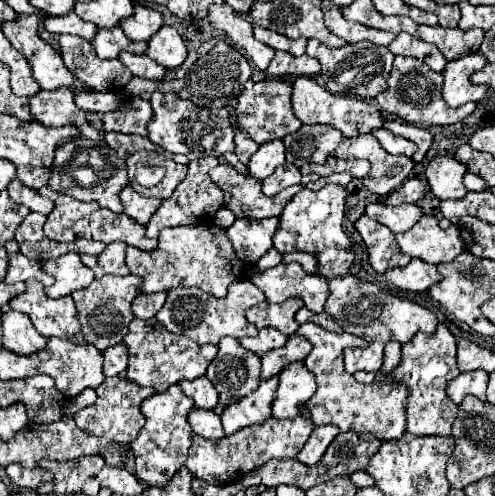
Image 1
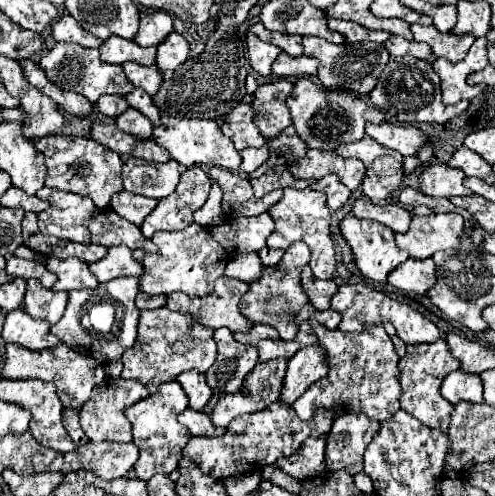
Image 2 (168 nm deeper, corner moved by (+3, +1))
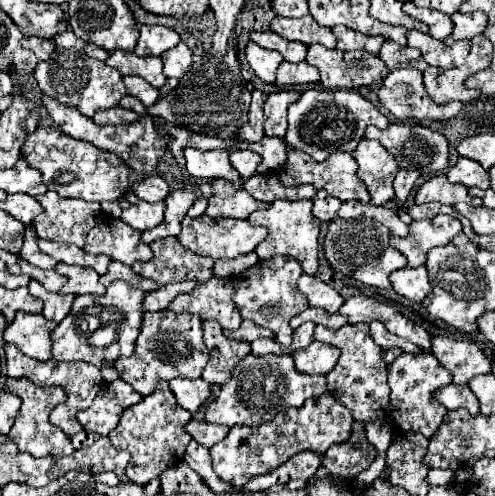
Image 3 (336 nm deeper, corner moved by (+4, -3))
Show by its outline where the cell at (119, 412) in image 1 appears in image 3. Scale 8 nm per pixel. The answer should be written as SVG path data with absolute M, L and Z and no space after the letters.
M116 380L112 384L104 384L96 394L92 406L88 410L80 410L76 418L84 430L98 436L108 436L118 426L122 412L140 400L142 396L130 388L130 384Z

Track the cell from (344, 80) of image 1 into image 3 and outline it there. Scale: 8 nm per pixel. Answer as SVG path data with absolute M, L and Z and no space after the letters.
M322 44L308 46L306 62L320 70L320 82L328 90L356 90L362 86L372 86L388 74L386 64L376 54L362 50L328 50Z

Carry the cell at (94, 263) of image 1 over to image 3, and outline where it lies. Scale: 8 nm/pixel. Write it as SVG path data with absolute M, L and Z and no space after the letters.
M110 262L106 274L100 276L100 284L102 286L110 286L114 280L124 280L128 282L130 286L136 286L136 288L142 288L144 292L152 292L158 288L158 284L154 284L152 280L146 280L142 276L138 276L130 266L122 264L122 262Z

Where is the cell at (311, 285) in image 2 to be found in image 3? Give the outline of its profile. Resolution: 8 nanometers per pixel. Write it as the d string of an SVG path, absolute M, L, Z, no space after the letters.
M303 273L297 282L298 289L308 294L308 304L314 308L322 308L326 312L338 312L338 308L344 304L344 298L338 290L328 286L326 282L318 280L316 276L306 276Z

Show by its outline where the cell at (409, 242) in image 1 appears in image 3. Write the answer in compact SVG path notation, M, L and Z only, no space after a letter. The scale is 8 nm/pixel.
M438 214L432 220L414 220L406 238L390 238L390 244L408 258L408 266L426 264L426 254L432 248L446 246L462 230L460 220L448 214Z

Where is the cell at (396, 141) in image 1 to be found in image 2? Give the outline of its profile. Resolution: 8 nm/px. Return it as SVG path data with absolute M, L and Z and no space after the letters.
M367 124L365 134L375 138L379 144L399 150L403 156L415 156L425 144L429 144L429 136L417 126L395 126L395 124Z

